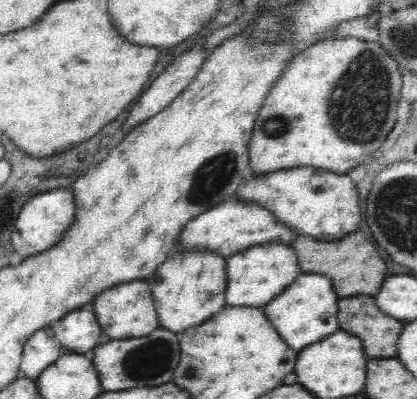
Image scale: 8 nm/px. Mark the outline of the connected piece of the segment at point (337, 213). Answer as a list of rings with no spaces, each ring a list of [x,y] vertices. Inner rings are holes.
[[[296,167],[290,171],[280,170],[256,177],[238,189],[238,197],[246,201],[258,201],[262,207],[268,207],[282,223],[288,223],[296,231],[324,241],[334,241],[356,231],[362,221],[360,197],[352,178],[348,174],[336,175],[336,172],[320,169],[312,175],[312,167]]]

